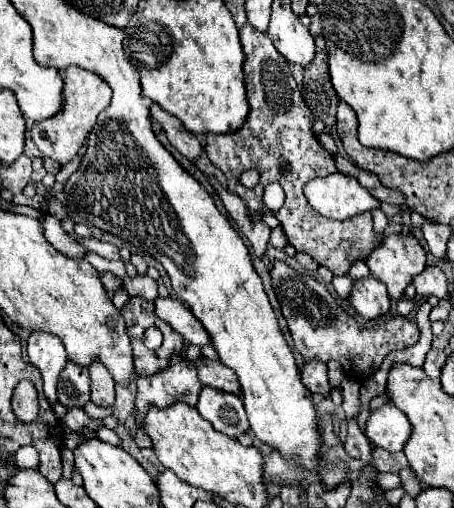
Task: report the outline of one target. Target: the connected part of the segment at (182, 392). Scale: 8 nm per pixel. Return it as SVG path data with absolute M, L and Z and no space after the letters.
M173 355L171 365L151 377L137 377L137 397L135 397L135 423L137 429L143 427L149 407L165 409L173 403L197 405L201 383L197 379L197 369L193 363L185 361L181 355Z

